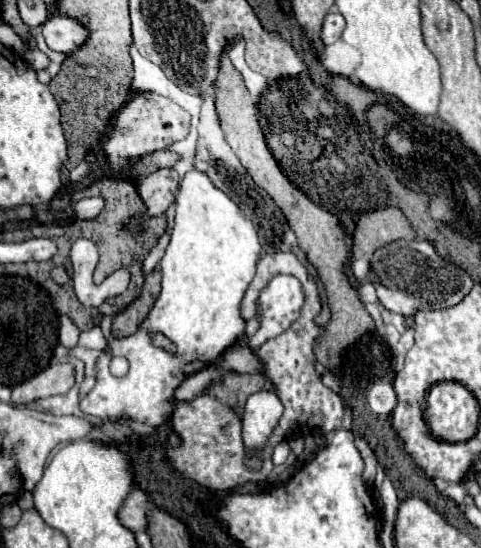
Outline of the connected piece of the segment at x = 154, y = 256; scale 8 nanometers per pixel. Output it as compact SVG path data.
M166 229L166 233L158 239L156 247L152 247L152 251L148 253L148 257L144 259L144 275L148 275L148 273L160 263L160 259L162 259L162 255L164 255L164 249L166 249L168 241L170 241L170 231Z

